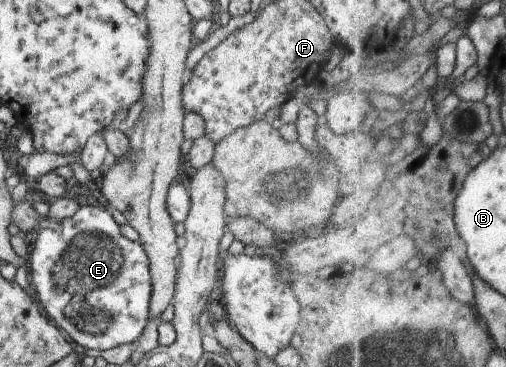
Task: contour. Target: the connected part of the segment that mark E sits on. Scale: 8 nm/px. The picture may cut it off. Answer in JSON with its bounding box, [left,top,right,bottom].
[26,205,151,351]

